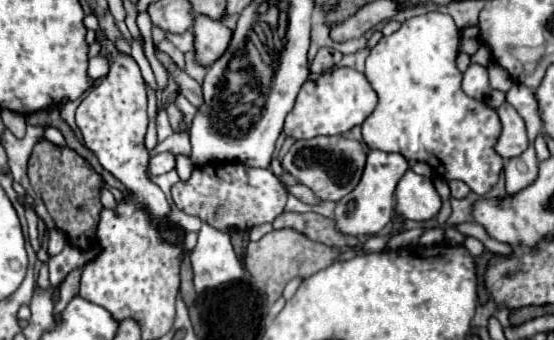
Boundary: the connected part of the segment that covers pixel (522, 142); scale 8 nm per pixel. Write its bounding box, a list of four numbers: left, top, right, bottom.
[497,102,529,160]

